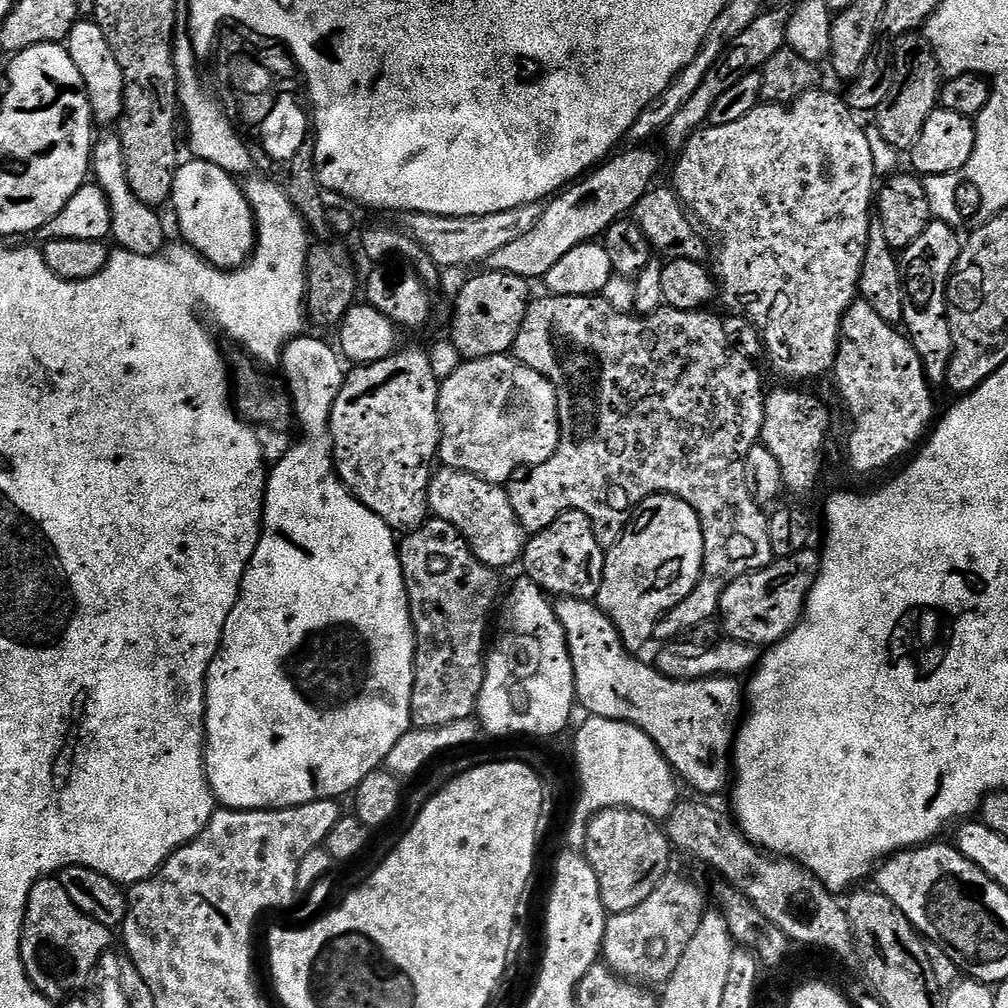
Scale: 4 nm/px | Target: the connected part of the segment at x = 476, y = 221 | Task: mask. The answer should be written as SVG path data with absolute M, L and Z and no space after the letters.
M523 204L514 206L512 210L481 216L435 216L425 212L410 212L403 217L403 227L434 258L441 270L447 270L460 268L463 264L483 265L490 254L502 250L502 246L522 238L522 234L538 226L541 211L540 204Z

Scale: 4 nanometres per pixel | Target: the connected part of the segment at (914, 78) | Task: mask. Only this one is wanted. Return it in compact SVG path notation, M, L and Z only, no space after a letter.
M919 31L908 32L905 36L895 37L894 44L896 69L890 72L890 94L886 94L882 106L876 108L874 124L892 147L911 150L914 142L918 142L918 134L922 134L922 126L926 126L926 118L930 118L930 114L939 105L942 73L927 35Z

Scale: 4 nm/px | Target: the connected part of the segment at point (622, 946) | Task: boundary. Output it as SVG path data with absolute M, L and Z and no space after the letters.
M676 870L669 871L667 876L658 882L654 894L642 902L642 906L634 906L634 910L626 910L609 915L606 934L604 935L603 963L607 964L617 976L645 986L663 986L674 974L686 946L690 946L690 938L694 938L694 930L698 930L698 922L702 922L706 905L704 892L688 876L679 876Z

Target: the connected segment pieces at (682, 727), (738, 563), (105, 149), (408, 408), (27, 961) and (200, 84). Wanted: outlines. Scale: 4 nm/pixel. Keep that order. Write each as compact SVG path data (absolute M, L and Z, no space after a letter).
M565 596L555 601L554 607L558 622L566 634L574 666L576 704L584 707L588 716L621 720L638 726L668 759L673 773L690 787L700 792L720 792L726 783L726 788L730 780L730 757L742 719L741 681L730 676L707 676L705 680L671 680L651 663L643 664L639 655L626 650L610 618L606 618L604 611L593 601Z
M544 294L544 297L533 299L528 305L528 313L526 318L522 322L522 330L518 330L518 338L516 339L516 347L514 349L514 355L517 360L520 360L526 366L530 366L530 370L538 370L538 374L542 374L546 377L553 386L556 387L556 397L558 398L558 418L560 419L560 441L558 442L558 450L548 459L546 462L537 464L535 468L531 469L527 473L528 477L525 480L521 478L513 478L508 481L506 487L508 489L508 497L510 498L510 506L514 506L514 514L518 514L518 522L524 528L525 533L535 534L546 530L546 526L550 526L550 522L554 522L554 518L558 518L563 512L581 512L586 514L592 519L592 525L596 531L596 537L598 542L605 550L613 548L615 544L622 538L622 534L627 530L630 521L633 519L634 513L639 509L640 503L648 496L659 496L661 494L666 496L676 496L680 500L685 500L693 510L700 516L700 525L704 531L704 571L700 577L700 581L694 586L694 590L686 597L681 604L674 606L671 612L668 612L660 619L658 626L656 627L655 639L668 640L664 642L675 641L686 630L690 630L694 626L698 626L698 622L706 622L713 619L719 613L720 599L722 594L726 590L726 586L730 580L738 578L739 576L745 576L748 572L755 572L758 568L766 568L772 563L774 557L772 554L772 543L770 542L770 530L768 529L769 517L766 515L765 509L761 505L757 504L756 497L752 495L750 487L750 481L748 478L748 455L750 450L760 440L760 431L762 430L762 422L764 421L764 398L766 395L766 387L760 381L760 372L735 348L734 345L728 341L728 332L724 329L724 324L716 316L711 316L708 310L697 310L695 312L683 312L677 308L669 308L667 306L660 309L659 312L653 312L650 316L641 316L639 314L633 314L632 312L619 312L614 306L610 304L608 300L605 300L603 295L597 294L595 296L553 296L551 294Z
M119 135L104 136L92 145L91 175L95 183L100 184L102 190L109 198L110 214L112 215L111 239L116 239L125 252L142 254L143 256L157 255L165 247L164 224L155 207L147 205L138 198L130 188L127 181L126 159L123 154L123 143Z
M404 348L392 353L391 356L382 358L373 364L362 364L353 367L344 377L344 385L338 394L338 402L334 402L334 410L330 414L330 430L332 431L332 459L336 462L336 472L352 495L362 501L368 509L378 518L382 518L397 533L407 534L413 528L419 528L425 520L429 519L430 509L428 506L428 487L432 481L434 461L440 450L440 415L438 414L438 398L440 397L441 380L434 374L434 366L430 366L430 358L425 349Z
M45 878L38 880L28 895L28 905L24 911L24 933L20 935L20 957L22 966L26 970L28 980L40 993L53 1002L63 1001L71 997L79 988L88 984L88 979L93 979L94 973L100 967L100 960L104 953L113 947L113 933L106 925L99 924L94 918L83 913L70 900L70 895L60 884L59 879Z
M178 30L172 36L172 57L174 58L174 74L176 75L176 93L180 103L183 123L188 123L188 146L193 159L212 162L233 176L251 175L255 171L247 141L240 136L237 127L223 100L214 91L213 85L204 81L200 73L201 57L197 56L190 34L186 30Z

